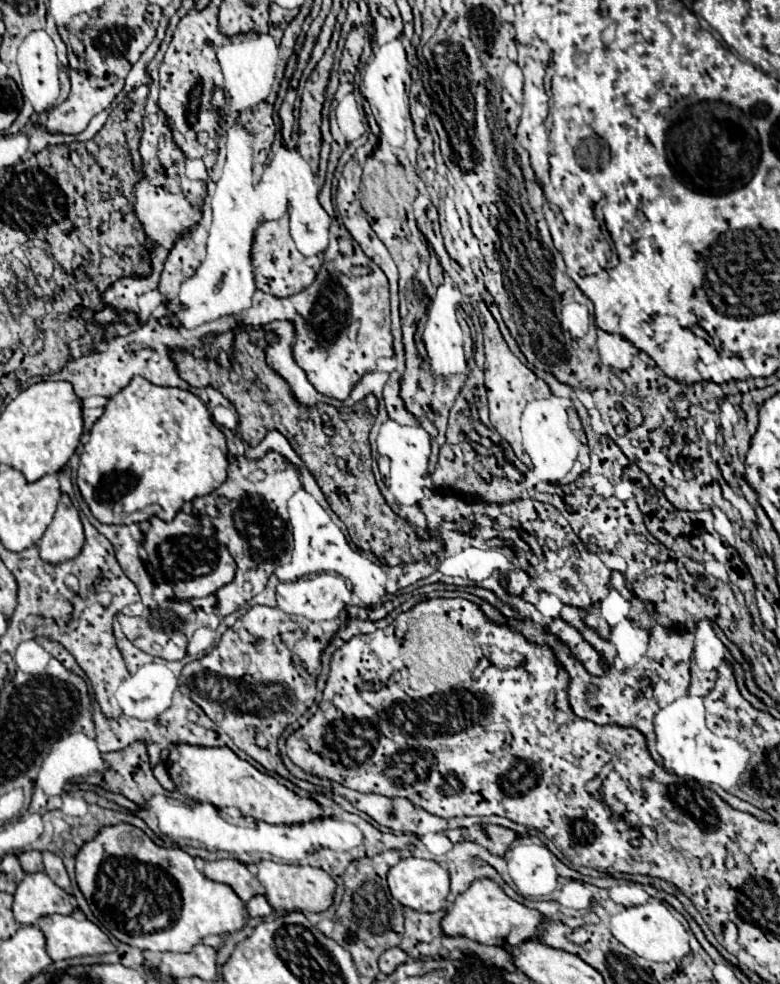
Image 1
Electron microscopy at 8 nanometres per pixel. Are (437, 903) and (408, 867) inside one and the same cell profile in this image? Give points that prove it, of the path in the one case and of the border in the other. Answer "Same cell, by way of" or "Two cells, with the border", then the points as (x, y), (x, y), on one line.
Same cell, by way of (424, 887)

